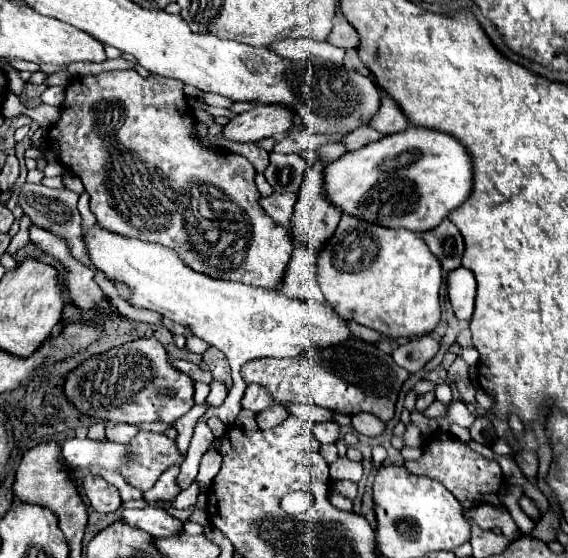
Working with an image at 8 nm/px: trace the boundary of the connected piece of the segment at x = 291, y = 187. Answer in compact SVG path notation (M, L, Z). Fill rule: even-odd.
M271 152L269 166L265 168L265 178L275 192L299 194L303 176L307 172L307 160L301 154L277 154Z

